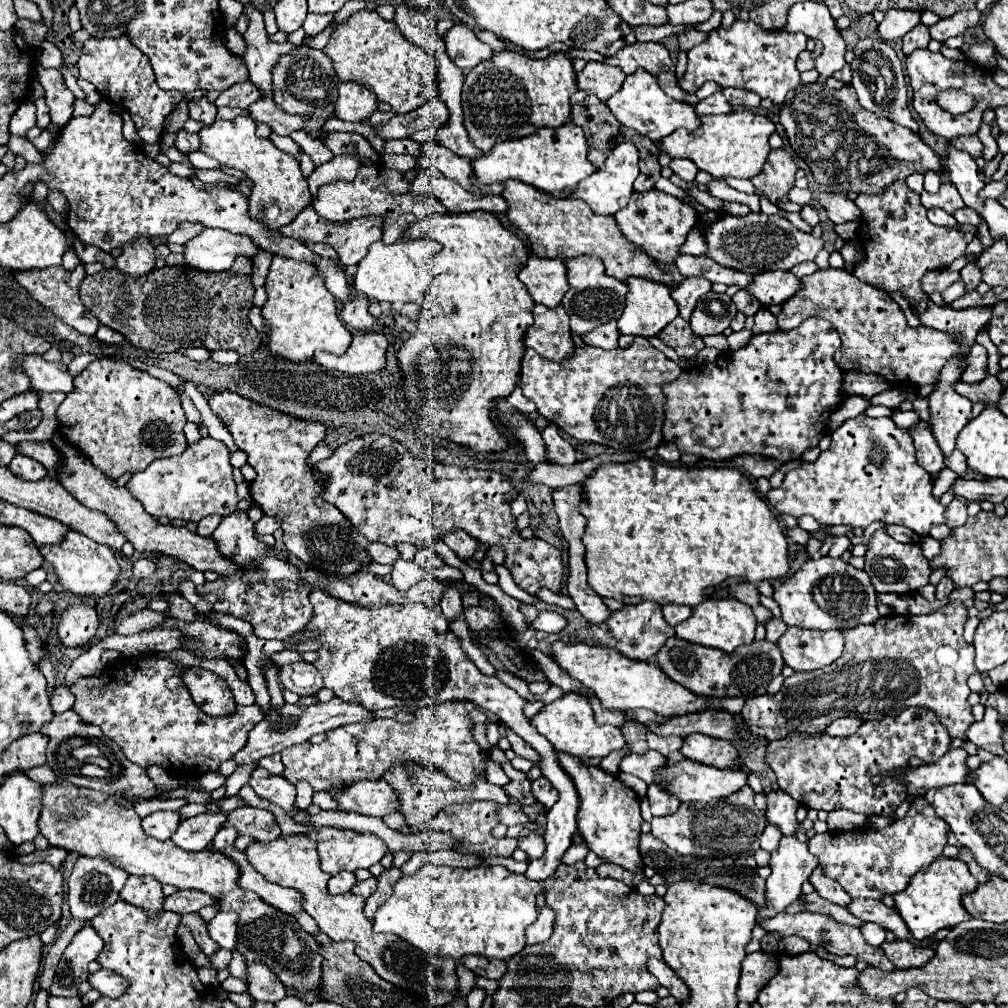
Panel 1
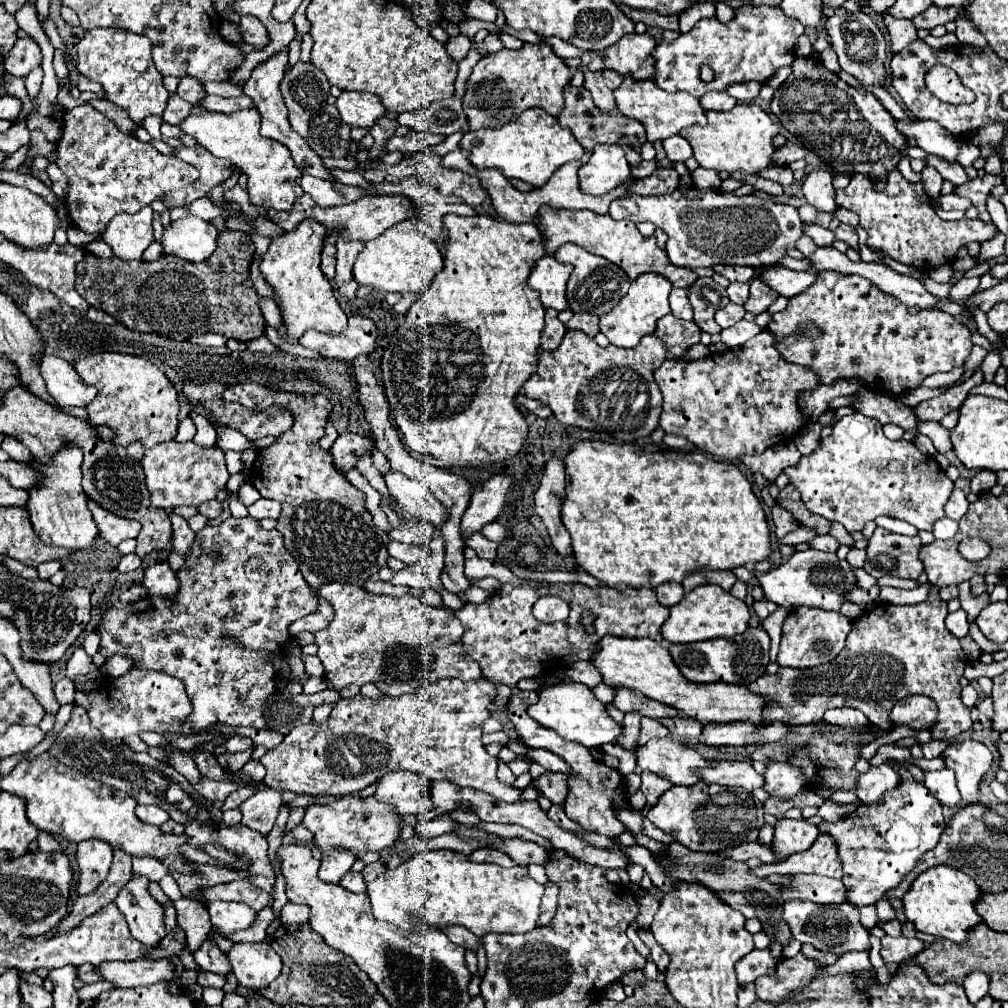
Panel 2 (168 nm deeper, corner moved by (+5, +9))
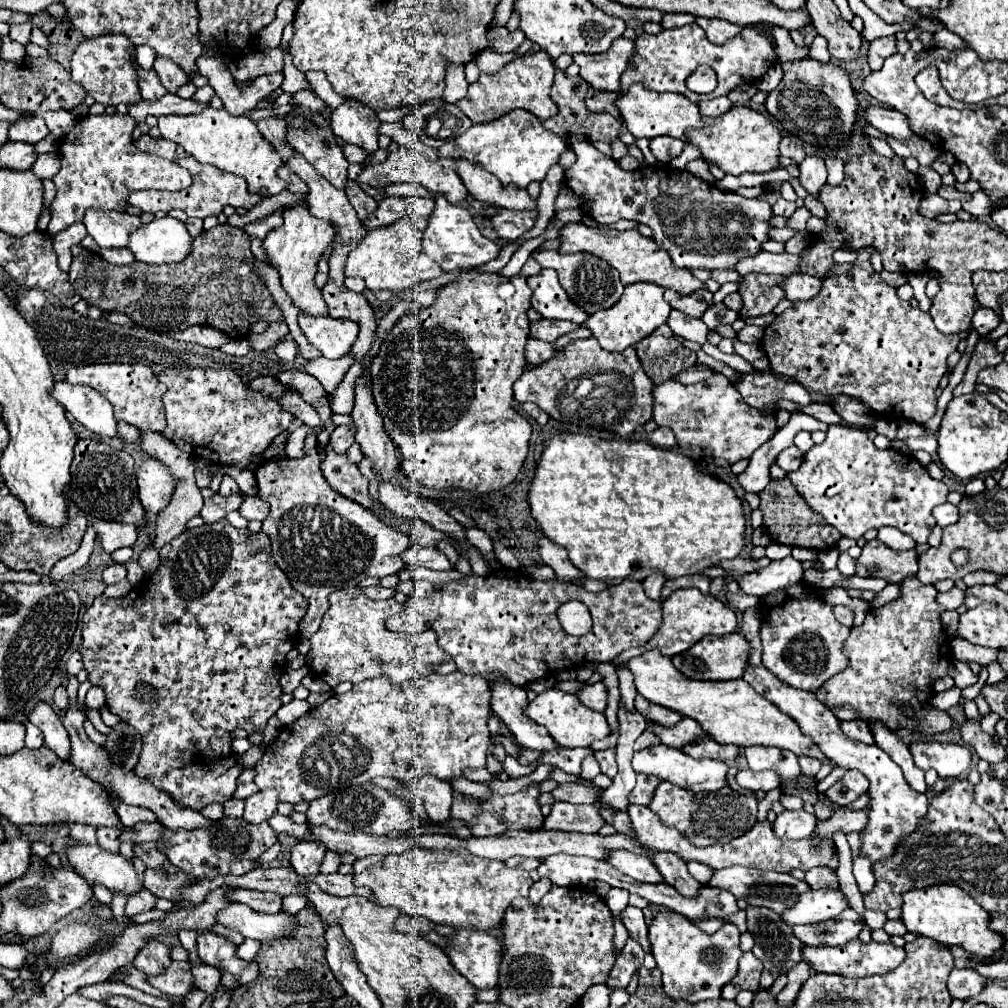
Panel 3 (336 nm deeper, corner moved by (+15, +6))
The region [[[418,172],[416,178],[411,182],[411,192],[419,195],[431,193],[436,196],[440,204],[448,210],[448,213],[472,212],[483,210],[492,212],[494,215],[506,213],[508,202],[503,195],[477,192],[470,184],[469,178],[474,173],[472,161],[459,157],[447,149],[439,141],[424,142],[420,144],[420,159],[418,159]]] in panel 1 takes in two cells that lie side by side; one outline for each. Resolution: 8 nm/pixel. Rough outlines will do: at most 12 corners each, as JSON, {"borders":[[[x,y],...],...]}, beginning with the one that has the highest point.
{"borders":[[[439,141],[420,144],[419,169],[437,168],[465,190],[472,161],[457,156]],[[434,167],[411,192],[435,195],[448,213],[506,213],[503,195],[471,193]]]}

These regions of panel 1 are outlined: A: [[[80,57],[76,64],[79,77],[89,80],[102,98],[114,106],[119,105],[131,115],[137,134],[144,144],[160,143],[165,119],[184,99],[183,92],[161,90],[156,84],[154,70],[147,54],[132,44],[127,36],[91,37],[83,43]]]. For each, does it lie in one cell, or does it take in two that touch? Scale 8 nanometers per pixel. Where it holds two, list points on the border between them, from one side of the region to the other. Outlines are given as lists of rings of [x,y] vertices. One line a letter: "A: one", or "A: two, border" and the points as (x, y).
A: one

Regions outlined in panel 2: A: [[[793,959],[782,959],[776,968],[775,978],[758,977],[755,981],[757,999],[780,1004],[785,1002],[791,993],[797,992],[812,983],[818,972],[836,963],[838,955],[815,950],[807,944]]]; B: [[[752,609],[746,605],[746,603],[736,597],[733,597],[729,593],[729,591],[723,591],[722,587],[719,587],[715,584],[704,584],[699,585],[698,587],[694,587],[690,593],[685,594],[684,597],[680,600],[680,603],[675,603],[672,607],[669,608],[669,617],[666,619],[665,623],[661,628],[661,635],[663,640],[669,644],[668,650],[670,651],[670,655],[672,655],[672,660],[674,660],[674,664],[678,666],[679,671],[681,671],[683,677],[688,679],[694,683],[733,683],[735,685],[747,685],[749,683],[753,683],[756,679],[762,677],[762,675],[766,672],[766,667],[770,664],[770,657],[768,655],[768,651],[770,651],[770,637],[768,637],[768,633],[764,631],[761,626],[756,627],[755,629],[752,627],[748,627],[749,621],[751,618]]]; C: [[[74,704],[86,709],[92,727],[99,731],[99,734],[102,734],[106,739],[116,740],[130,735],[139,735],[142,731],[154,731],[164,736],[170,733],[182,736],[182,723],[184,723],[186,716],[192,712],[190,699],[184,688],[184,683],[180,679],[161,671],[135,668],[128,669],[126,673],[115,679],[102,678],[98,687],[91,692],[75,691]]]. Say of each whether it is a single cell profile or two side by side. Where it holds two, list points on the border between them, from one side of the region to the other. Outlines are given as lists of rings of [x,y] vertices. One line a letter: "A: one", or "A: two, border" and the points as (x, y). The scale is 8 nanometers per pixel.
A: two, border (800, 953), (812, 959), (823, 967)
B: two, border (747, 626), (742, 632), (729, 637), (717, 636), (695, 642), (669, 644)
C: one

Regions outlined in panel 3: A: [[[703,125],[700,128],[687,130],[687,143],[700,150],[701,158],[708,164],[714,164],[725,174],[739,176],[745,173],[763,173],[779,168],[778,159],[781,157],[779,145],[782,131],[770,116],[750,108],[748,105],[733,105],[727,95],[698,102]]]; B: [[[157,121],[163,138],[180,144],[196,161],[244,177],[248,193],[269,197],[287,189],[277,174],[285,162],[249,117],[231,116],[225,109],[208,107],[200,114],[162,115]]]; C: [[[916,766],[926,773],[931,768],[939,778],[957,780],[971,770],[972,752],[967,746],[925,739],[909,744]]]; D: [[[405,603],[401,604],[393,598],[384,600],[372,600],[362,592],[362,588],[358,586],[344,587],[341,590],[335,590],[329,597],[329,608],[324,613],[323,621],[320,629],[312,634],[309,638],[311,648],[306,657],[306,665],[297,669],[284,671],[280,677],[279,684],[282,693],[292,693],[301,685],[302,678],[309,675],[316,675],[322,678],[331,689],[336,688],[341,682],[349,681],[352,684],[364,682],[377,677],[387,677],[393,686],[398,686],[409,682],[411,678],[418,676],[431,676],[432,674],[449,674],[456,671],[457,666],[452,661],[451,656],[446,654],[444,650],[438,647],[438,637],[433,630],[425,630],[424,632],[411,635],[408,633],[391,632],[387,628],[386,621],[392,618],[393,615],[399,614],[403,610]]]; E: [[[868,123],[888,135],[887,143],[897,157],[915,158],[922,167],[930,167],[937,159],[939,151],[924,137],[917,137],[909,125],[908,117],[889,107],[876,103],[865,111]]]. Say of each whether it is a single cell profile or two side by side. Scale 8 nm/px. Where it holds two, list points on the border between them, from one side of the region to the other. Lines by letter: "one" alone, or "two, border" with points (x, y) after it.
A: two, border (732, 104), (720, 115), (702, 116)
B: one
C: one
D: one
E: two, border (888, 137), (893, 137), (899, 141), (907, 141), (912, 137), (916, 137)

